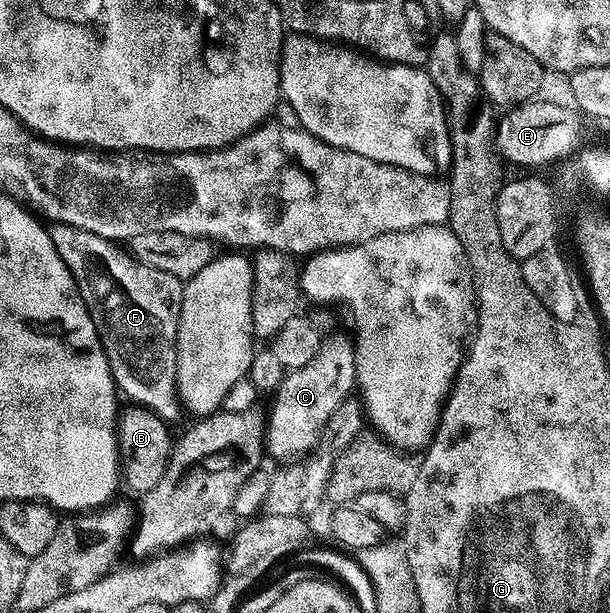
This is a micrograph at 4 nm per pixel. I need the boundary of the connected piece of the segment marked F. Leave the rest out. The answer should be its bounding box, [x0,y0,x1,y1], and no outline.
[50,223,184,421]

